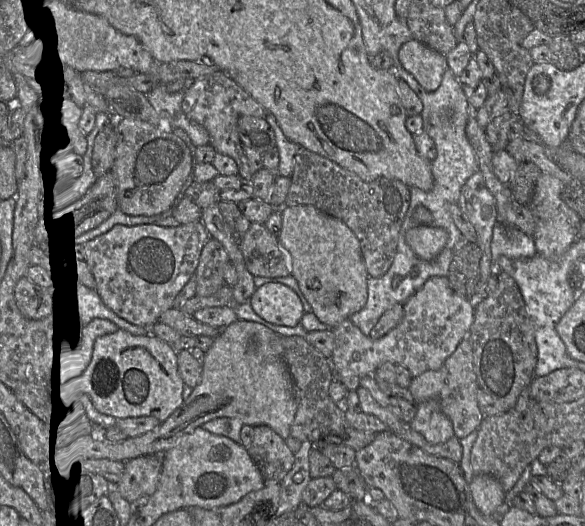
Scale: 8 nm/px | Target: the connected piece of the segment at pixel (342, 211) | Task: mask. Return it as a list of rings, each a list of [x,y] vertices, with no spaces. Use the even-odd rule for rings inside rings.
[[[300,148],[294,157],[294,170],[291,175],[291,185],[286,197],[285,206],[312,205],[343,221],[360,242],[363,260],[369,277],[380,278],[388,272],[393,264],[398,246],[399,233],[410,203],[410,187],[400,180],[380,177],[374,181],[366,182],[335,162],[305,148]]]

